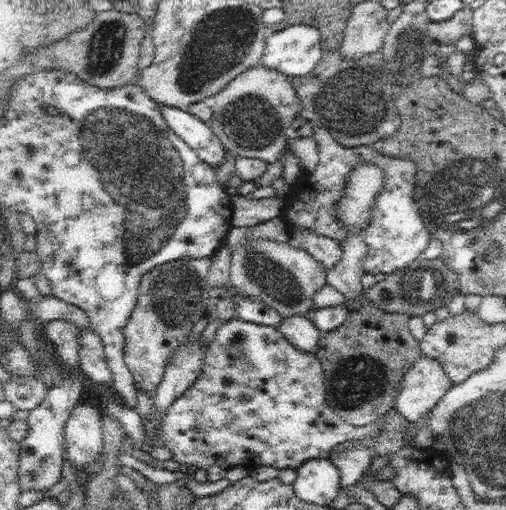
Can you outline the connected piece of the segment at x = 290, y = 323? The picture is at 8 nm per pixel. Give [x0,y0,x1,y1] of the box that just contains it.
[279,314,322,353]

